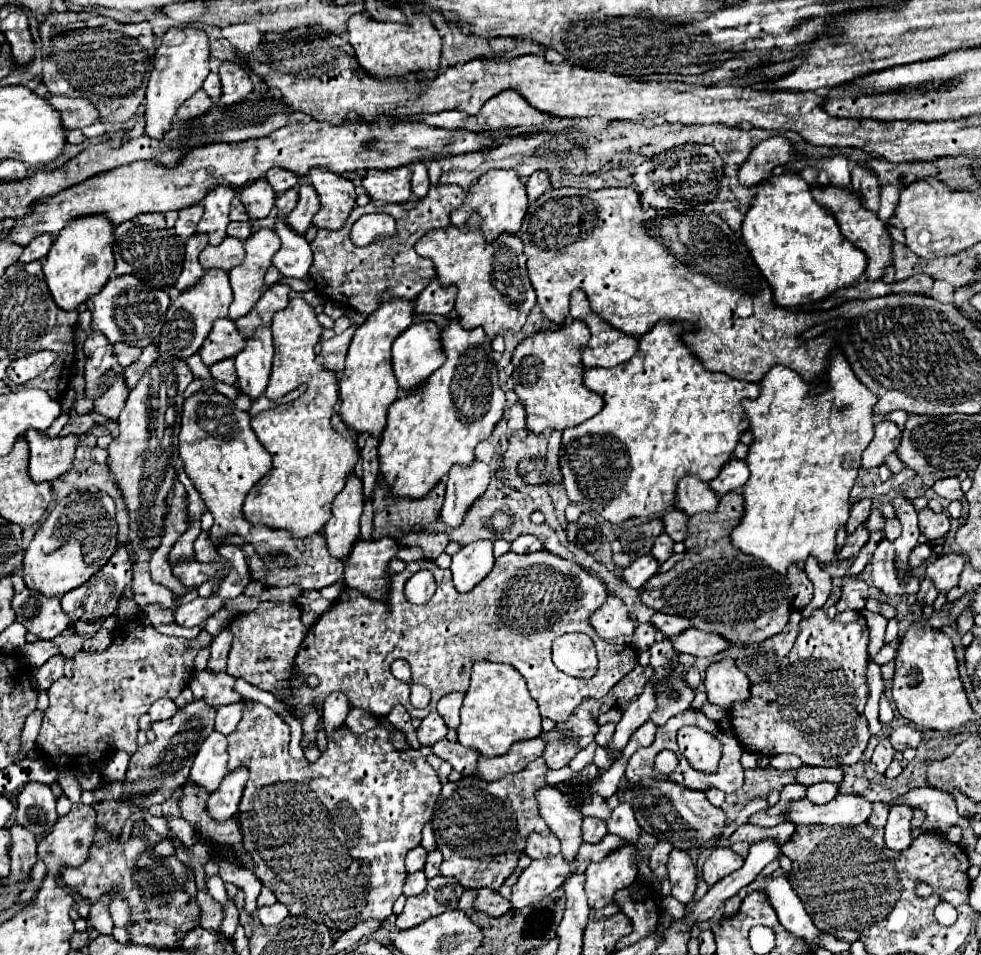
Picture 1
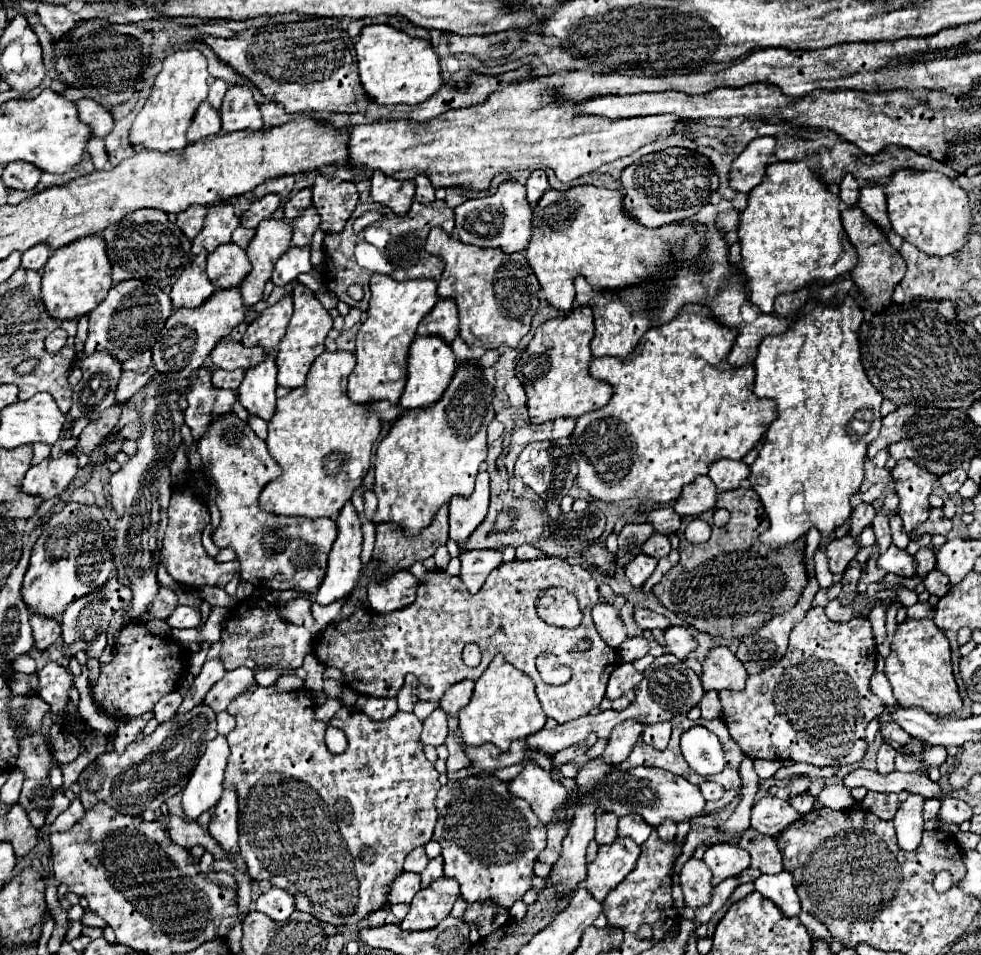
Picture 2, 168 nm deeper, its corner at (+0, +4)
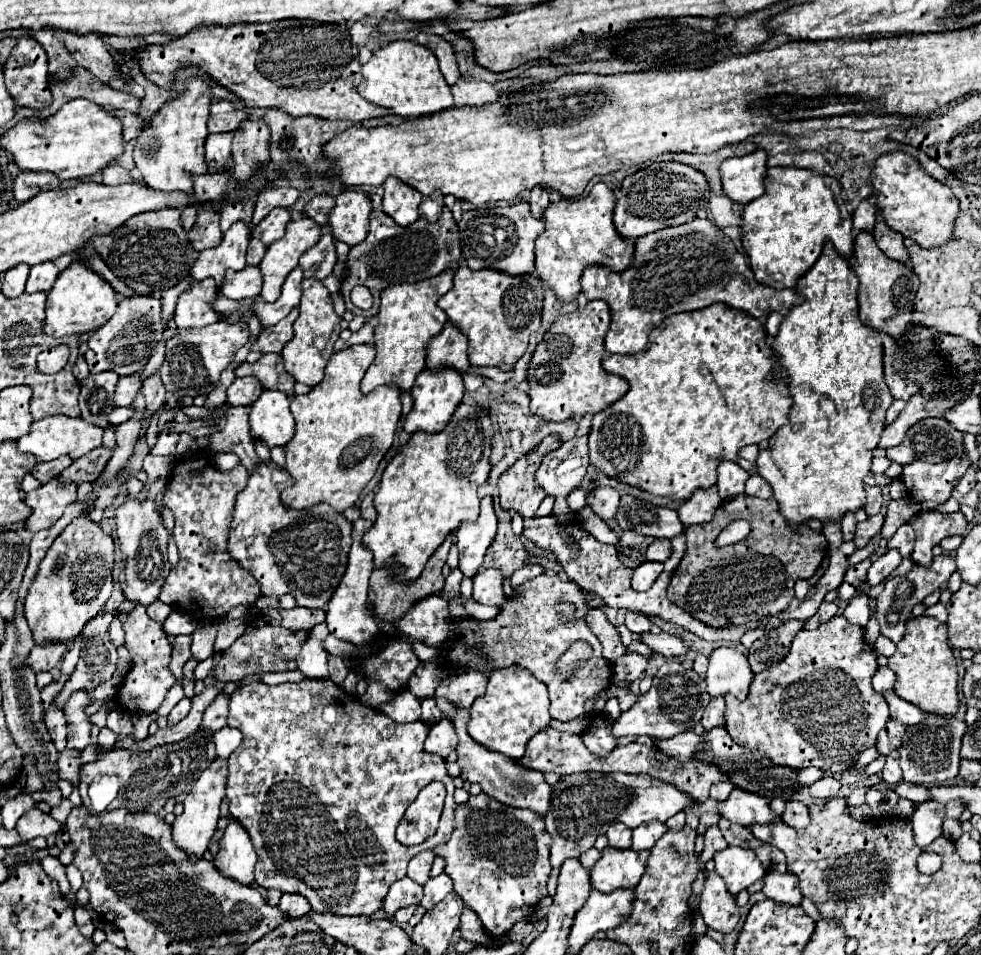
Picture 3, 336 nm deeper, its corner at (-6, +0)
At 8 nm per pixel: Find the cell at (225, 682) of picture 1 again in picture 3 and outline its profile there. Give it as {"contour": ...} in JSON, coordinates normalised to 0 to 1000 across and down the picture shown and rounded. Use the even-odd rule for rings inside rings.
{"contour":[[[225,726],[221,728],[221,732],[211,740],[209,749],[207,749],[207,763],[215,763],[221,765],[225,761],[231,759],[231,745],[233,745],[233,728]]]}

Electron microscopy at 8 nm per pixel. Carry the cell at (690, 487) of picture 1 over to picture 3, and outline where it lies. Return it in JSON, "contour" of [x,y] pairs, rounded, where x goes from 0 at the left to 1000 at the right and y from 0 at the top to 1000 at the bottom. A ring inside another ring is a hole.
{"contour":[[[729,508],[723,510],[723,512],[710,512],[704,518],[704,523],[700,523],[692,531],[694,548],[698,552],[710,550],[710,548],[723,548],[733,529],[735,529],[735,520],[731,518],[731,510]]]}

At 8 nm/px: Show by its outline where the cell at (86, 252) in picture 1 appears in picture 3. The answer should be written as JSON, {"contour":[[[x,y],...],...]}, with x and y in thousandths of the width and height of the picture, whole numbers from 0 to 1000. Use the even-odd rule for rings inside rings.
{"contour":[[[76,271],[68,282],[64,282],[58,288],[58,294],[48,307],[48,324],[46,324],[48,332],[46,332],[44,347],[52,353],[66,353],[72,349],[97,347],[113,334],[119,317],[121,313],[117,303],[101,286],[97,286],[87,273]]]}

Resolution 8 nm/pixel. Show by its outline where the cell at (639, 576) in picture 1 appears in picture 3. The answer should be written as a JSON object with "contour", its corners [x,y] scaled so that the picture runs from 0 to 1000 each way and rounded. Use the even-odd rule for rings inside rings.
{"contour":[[[657,587],[653,590],[653,594],[649,594],[645,598],[645,606],[643,606],[643,613],[645,617],[649,619],[660,619],[666,608],[670,606],[670,602],[676,598],[676,592],[674,590],[668,590],[668,587]]]}

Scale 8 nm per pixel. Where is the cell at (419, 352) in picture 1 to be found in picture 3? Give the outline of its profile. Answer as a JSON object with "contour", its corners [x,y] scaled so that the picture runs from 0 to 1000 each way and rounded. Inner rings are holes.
{"contour":[[[448,384],[448,386],[431,386],[425,393],[425,399],[419,407],[419,416],[421,416],[421,428],[419,432],[413,437],[411,449],[415,453],[423,453],[423,451],[435,451],[435,453],[445,453],[454,449],[454,443],[458,443],[462,430],[466,428],[466,424],[470,422],[474,412],[474,403],[472,403],[472,393],[468,393],[468,388],[464,388],[462,384]]]}

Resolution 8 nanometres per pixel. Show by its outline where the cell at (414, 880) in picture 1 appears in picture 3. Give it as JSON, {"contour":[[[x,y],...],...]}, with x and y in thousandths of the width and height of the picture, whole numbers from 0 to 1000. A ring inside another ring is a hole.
{"contour":[[[411,918],[411,920],[403,923],[397,929],[397,935],[392,939],[390,952],[392,952],[394,958],[401,958],[403,954],[407,954],[411,950],[427,948],[429,946],[429,939],[431,939],[431,929],[427,925],[423,925],[421,920]]]}

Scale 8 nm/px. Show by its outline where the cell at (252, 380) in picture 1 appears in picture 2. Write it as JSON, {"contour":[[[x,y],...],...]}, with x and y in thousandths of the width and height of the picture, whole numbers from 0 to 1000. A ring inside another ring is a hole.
{"contour":[[[272,374],[266,382],[254,386],[250,391],[250,397],[244,412],[244,422],[256,432],[266,437],[268,441],[274,441],[280,432],[280,414],[282,407],[282,382],[276,374]]]}

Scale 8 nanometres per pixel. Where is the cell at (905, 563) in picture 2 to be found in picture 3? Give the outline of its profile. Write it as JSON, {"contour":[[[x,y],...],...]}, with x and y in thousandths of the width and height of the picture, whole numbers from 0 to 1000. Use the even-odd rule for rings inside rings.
{"contour":[[[906,575],[902,581],[898,581],[894,587],[890,587],[890,592],[886,594],[884,600],[884,610],[890,615],[896,608],[900,608],[902,604],[906,604],[906,600],[918,590],[918,581],[914,575]]]}

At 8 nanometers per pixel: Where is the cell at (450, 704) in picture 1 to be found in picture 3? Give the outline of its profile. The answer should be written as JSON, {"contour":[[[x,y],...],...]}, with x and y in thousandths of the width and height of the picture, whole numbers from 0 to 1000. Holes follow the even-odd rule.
{"contour":[[[470,703],[468,707],[462,705],[443,724],[443,730],[450,730],[468,742],[478,742],[482,734],[494,726],[496,709],[492,709],[488,703]]]}

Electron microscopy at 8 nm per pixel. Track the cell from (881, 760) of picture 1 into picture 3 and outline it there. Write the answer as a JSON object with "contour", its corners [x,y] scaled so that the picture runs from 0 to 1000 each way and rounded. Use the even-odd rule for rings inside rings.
{"contour":[[[908,786],[904,791],[904,799],[898,807],[898,816],[906,822],[914,822],[918,818],[918,805],[916,805],[916,786]]]}

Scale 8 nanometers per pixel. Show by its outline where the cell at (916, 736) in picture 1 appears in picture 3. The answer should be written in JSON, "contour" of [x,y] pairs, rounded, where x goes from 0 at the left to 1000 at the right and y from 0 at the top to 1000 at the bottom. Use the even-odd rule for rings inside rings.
{"contour":[[[906,753],[904,759],[902,759],[902,763],[894,772],[894,784],[896,784],[896,788],[904,791],[910,784],[916,784],[918,776],[920,776],[920,770],[923,770],[923,759]]]}

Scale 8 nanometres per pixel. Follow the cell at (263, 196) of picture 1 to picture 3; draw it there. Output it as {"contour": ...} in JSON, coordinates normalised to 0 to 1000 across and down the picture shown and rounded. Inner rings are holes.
{"contour":[[[280,217],[262,238],[258,238],[256,248],[262,248],[270,257],[278,254],[280,250],[286,250],[291,244],[291,236],[297,231],[295,219],[291,217]]]}

